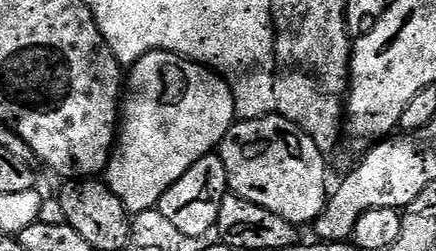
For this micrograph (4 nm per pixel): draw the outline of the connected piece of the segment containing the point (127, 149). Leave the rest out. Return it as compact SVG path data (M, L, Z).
M154 52L142 55L142 59L138 59L130 66L129 75L126 77L126 92L122 97L122 112L118 122L118 136L116 144L112 150L112 158L108 160L106 170L106 184L114 191L114 195L118 195L118 199L122 199L122 203L127 207L129 214L135 215L146 211L147 209L159 206L160 197L168 190L172 184L178 179L182 179L182 175L186 175L186 171L198 159L209 156L223 141L225 135L230 131L230 127L237 120L236 108L234 107L234 99L232 98L232 89L224 82L224 78L219 73L211 70L206 65L200 65L196 61L191 61L185 57L179 57L177 53Z

